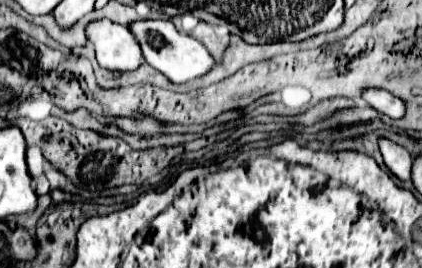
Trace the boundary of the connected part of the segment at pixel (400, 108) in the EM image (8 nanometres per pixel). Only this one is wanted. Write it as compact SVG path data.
M366 90L364 96L362 96L374 110L394 118L394 120L400 120L406 116L406 106L400 98L396 98L394 94L390 94L388 90Z

